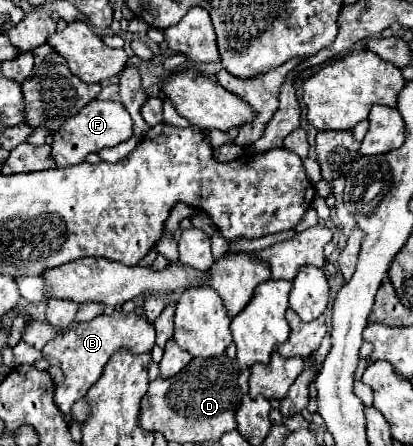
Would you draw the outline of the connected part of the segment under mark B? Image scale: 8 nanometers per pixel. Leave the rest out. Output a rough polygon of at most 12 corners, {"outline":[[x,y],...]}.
{"outline":[[136,313],[98,315],[48,341],[72,405],[98,381],[118,349],[152,351],[154,325]]}

